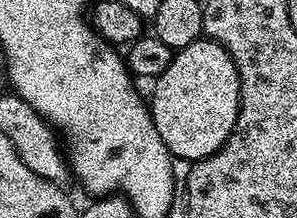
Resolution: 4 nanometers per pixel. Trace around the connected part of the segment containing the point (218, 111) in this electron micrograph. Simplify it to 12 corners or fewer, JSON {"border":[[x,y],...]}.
{"border":[[217,41],[174,52],[152,82],[153,122],[174,158],[232,135],[241,76]]}

